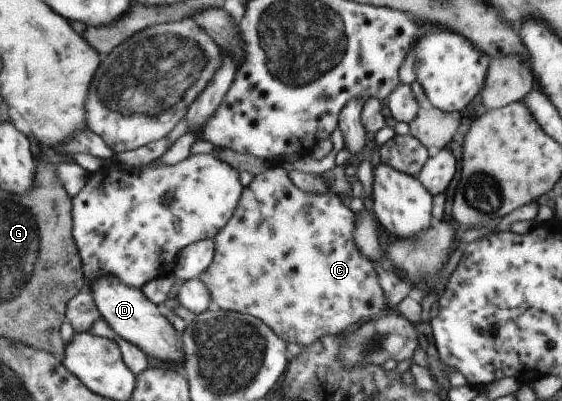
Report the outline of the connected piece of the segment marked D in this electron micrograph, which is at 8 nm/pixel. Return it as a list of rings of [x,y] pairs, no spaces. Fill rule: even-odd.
[[[108,273],[87,281],[87,288],[101,318],[123,340],[136,346],[144,355],[167,363],[183,360],[178,332],[160,314],[156,305],[148,300],[140,289],[126,285],[118,277]]]

